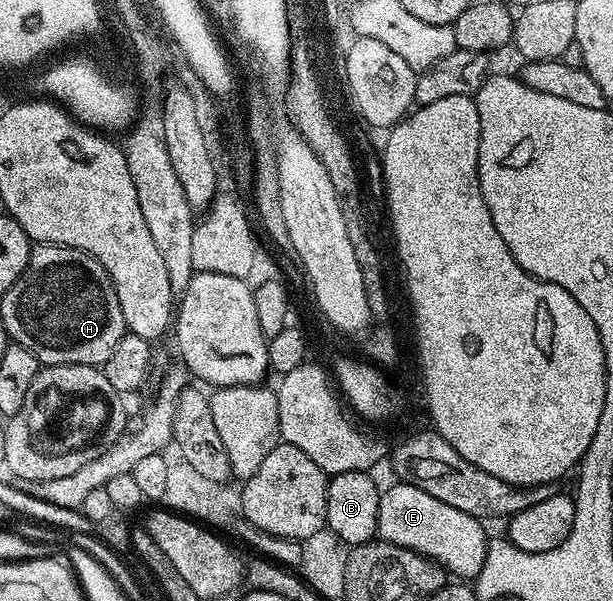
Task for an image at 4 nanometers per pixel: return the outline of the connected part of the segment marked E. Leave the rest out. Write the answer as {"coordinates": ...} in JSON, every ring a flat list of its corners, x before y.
{"coordinates":[[395,482,396,484,386,487,380,492,380,508,377,509,377,537,384,542,396,544,398,547,408,548,410,551,416,551,420,555,424,555,426,558,430,558,442,566,444,570,449,575,454,575,460,577,457,579,460,580,473,580,476,575,479,574,480,568,483,567,484,564,484,557,487,556,487,544,489,542,488,533,486,534,483,526,485,526,478,518,469,516,466,512,461,512,458,508,453,508,450,504,444,504,442,500,438,500,434,496,430,496,428,492,424,492,423,489,416,488,415,485,410,483,403,483,403,482]]}

